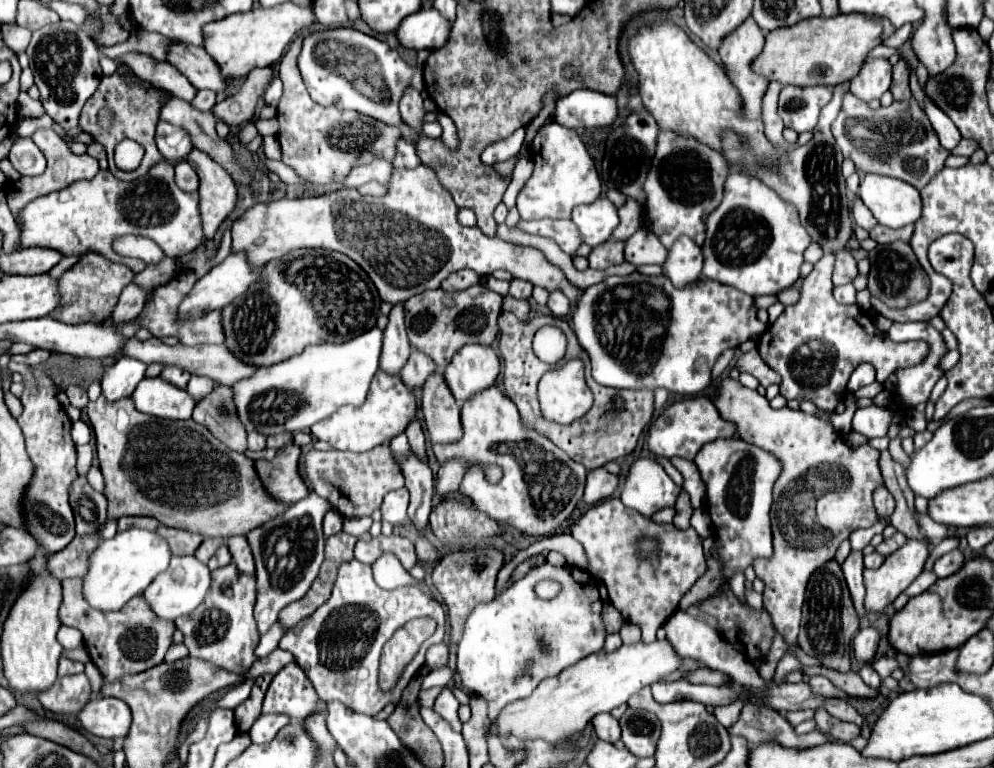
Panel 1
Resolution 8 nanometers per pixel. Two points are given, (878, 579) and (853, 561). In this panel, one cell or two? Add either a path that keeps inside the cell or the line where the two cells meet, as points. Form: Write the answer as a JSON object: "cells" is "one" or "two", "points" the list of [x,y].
{"cells":"two","points":[[865,568],[865,606],[869,614]]}

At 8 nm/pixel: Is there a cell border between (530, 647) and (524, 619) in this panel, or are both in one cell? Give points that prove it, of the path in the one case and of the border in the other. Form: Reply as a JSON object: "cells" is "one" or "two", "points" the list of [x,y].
{"cells":"one","points":[[529,633]]}

